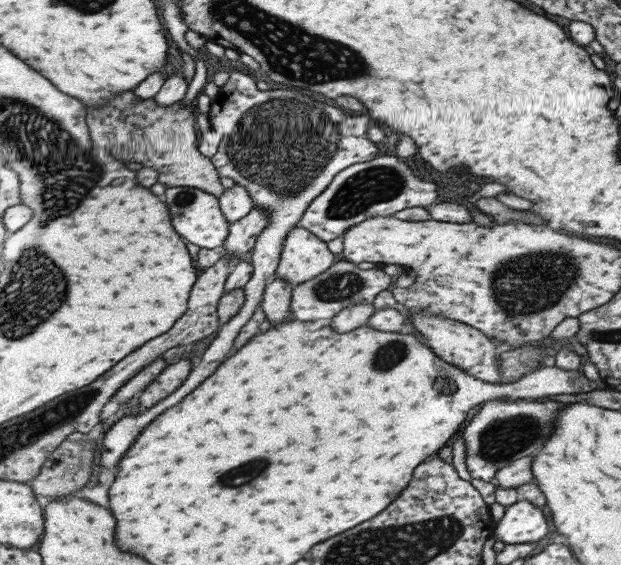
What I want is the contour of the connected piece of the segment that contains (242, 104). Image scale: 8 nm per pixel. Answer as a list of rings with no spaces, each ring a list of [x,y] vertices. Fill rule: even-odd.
[[[228,69],[228,71],[228,79],[225,84],[218,87],[219,90],[214,100],[210,101],[207,113],[211,129],[222,133],[217,151],[210,157],[210,160],[219,178],[229,178],[235,184],[243,186],[244,190],[249,194],[252,204],[268,213],[268,224],[254,239],[254,246],[247,254],[247,258],[252,265],[252,272],[247,283],[242,287],[244,302],[241,304],[239,311],[227,323],[220,324],[216,336],[201,355],[200,362],[190,369],[187,378],[181,383],[179,389],[175,389],[168,397],[161,399],[157,404],[146,409],[145,412],[140,412],[134,417],[123,417],[110,426],[105,432],[101,443],[101,452],[99,453],[101,468],[105,467],[107,469],[107,467],[115,465],[121,459],[121,455],[129,449],[133,437],[137,435],[137,431],[141,427],[144,428],[153,420],[153,417],[163,413],[167,407],[181,401],[181,397],[185,397],[191,389],[195,389],[205,377],[209,377],[215,371],[215,367],[225,359],[227,352],[233,349],[232,345],[239,329],[247,323],[251,314],[258,308],[259,302],[262,300],[265,284],[275,273],[284,237],[287,232],[297,225],[298,219],[302,216],[310,201],[317,197],[324,187],[327,187],[331,178],[335,177],[339,171],[343,171],[348,165],[375,158],[375,144],[367,139],[366,134],[367,128],[372,122],[369,115],[356,114],[351,117],[351,113],[347,110],[329,106],[299,92],[285,91],[285,89],[260,91],[255,87],[256,81],[251,77],[239,73],[237,70]]]

